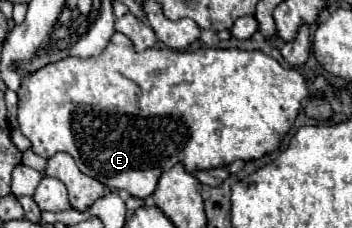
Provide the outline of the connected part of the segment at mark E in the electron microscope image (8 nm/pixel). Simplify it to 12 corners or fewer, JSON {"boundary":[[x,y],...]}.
{"boundary":[[146,49],[22,79],[18,123],[138,199],[272,153],[324,77]]}

